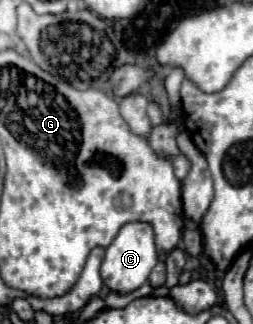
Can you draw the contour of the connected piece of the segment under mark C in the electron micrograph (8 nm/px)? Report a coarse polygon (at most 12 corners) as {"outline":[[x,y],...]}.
{"outline":[[153,228],[119,230],[101,264],[111,292],[129,294],[157,264]]}

